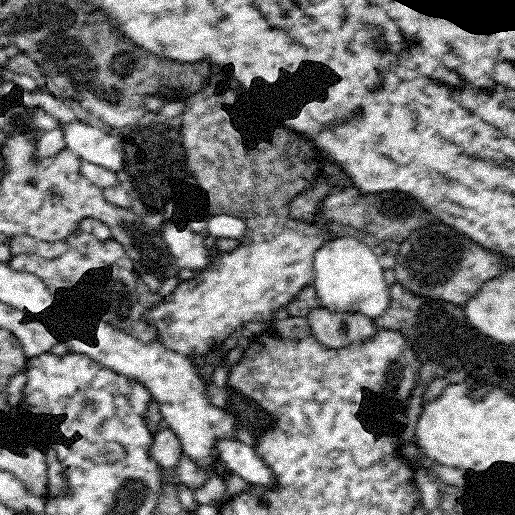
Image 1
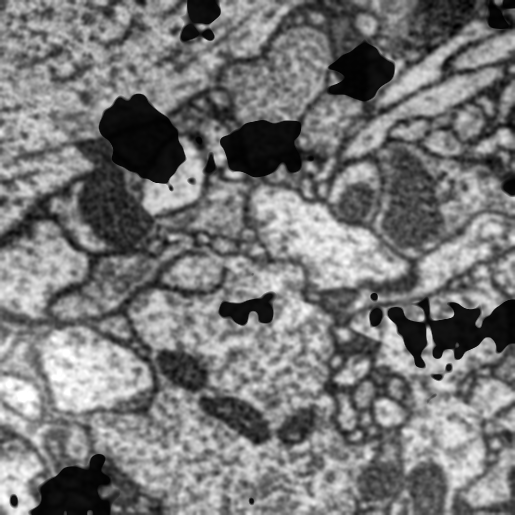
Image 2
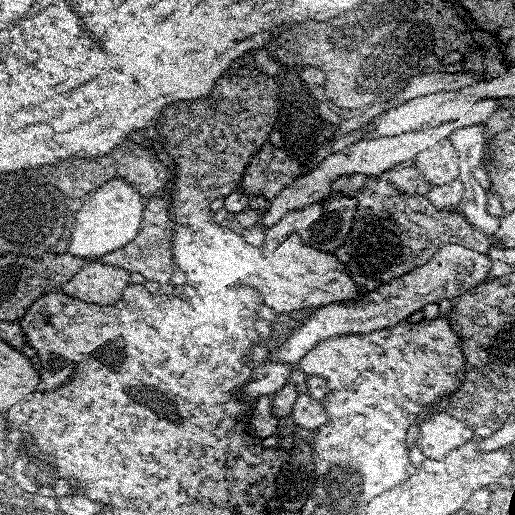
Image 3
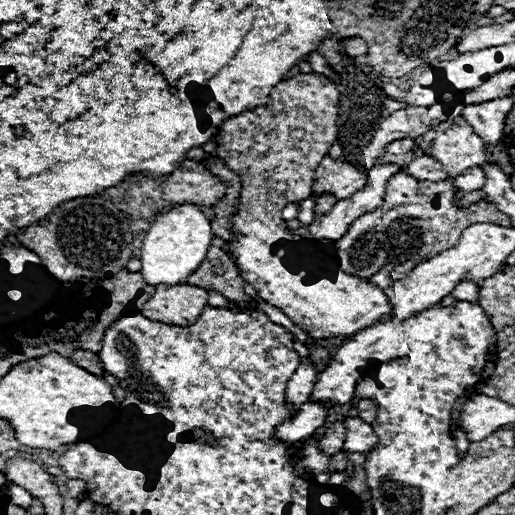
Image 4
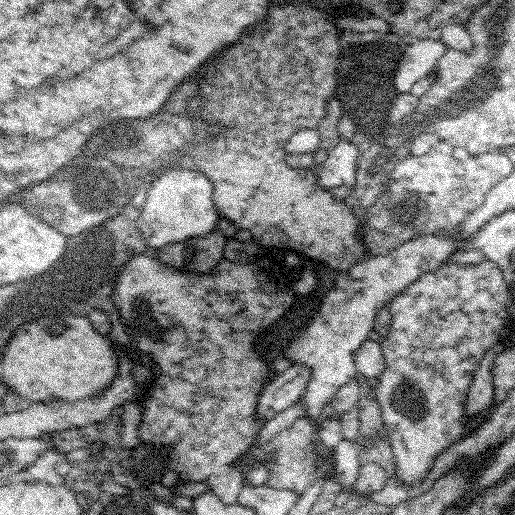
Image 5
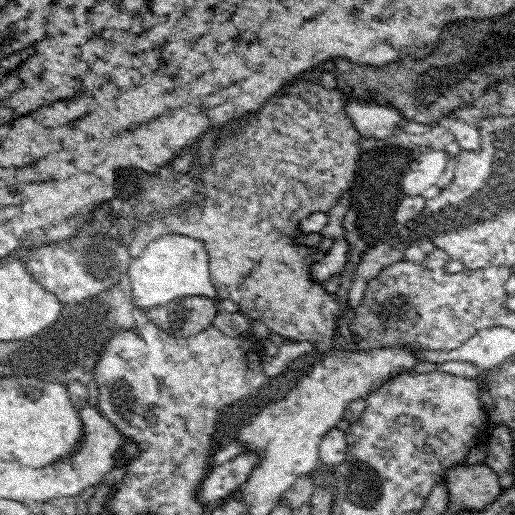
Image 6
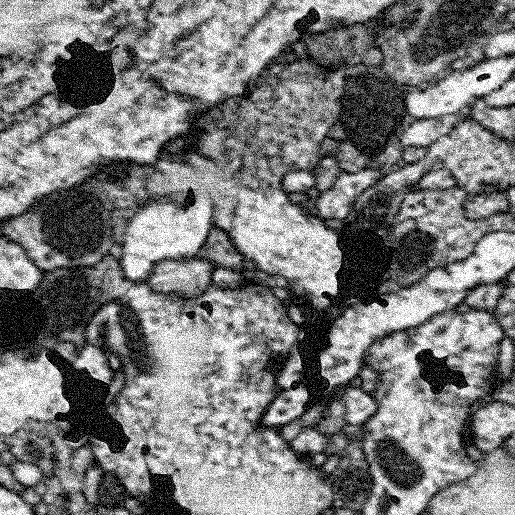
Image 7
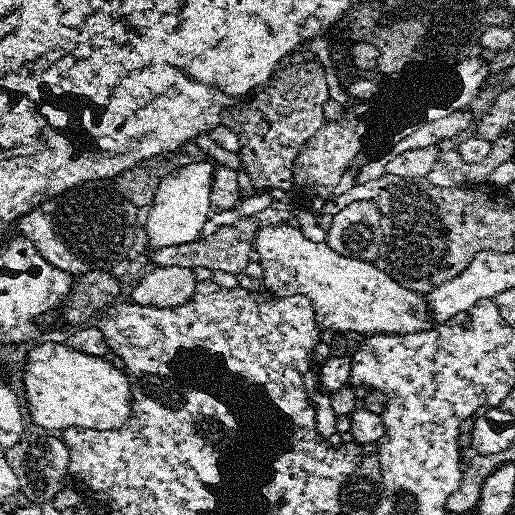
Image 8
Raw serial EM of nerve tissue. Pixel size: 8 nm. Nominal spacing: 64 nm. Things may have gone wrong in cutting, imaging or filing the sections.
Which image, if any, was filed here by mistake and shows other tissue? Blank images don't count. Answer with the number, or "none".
none

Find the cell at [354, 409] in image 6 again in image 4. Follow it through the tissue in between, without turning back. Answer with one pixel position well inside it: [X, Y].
[367, 408]

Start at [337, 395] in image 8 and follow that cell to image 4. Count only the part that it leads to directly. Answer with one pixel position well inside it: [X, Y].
[332, 442]

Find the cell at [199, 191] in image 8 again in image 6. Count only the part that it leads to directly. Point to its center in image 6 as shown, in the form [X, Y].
[174, 265]

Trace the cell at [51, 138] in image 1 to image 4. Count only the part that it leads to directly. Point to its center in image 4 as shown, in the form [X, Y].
[488, 120]

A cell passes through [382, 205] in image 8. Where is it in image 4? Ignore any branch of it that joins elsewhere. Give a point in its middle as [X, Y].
[439, 222]

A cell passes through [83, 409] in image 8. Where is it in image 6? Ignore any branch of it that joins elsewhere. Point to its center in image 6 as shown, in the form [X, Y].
[34, 422]

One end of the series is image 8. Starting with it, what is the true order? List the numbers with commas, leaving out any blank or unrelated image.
8, 2, 3, 4, 7, 1, 5, 6

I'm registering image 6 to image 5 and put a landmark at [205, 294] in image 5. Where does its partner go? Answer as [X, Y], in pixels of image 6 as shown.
[185, 358]

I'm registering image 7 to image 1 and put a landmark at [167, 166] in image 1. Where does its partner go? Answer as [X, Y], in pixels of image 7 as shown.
[360, 121]

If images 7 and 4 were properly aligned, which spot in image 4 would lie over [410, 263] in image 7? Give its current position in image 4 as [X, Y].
[394, 255]

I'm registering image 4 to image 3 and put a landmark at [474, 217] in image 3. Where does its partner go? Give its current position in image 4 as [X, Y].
[499, 195]

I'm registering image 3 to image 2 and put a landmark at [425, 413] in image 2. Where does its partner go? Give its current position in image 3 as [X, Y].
[350, 419]

